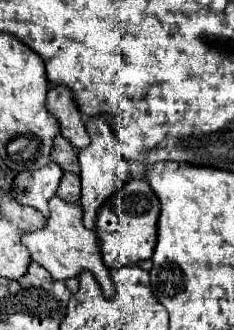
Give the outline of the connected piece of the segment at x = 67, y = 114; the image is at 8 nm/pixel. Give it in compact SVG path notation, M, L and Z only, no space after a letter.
M55 85L55 87L49 89L47 109L59 121L61 135L75 149L83 149L83 147L89 145L89 135L85 131L85 121L81 119L81 113L77 111L77 105L73 101L73 93L67 87Z

